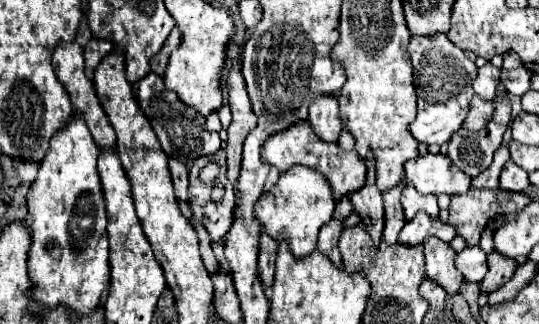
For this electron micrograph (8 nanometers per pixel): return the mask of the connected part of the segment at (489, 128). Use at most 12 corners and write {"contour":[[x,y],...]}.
{"contour":[[497,96],[493,120],[477,132],[459,128],[447,156],[465,174],[491,164],[511,104]]}

